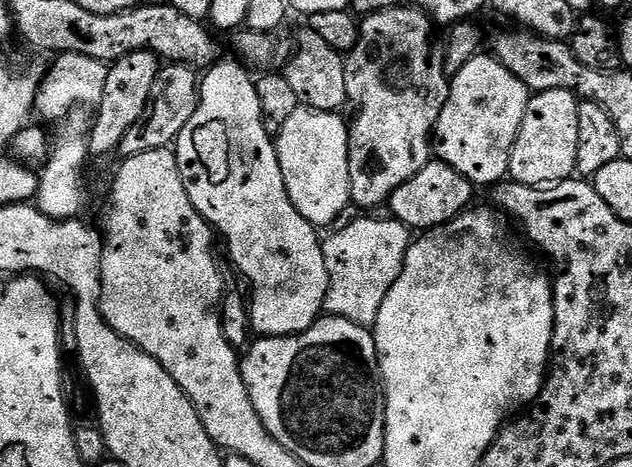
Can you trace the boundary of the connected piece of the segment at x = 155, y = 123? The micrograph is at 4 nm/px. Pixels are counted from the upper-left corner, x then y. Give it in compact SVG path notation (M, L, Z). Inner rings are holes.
M165 63L154 82L154 90L150 90L150 98L146 102L146 110L142 110L142 118L126 130L126 138L122 138L118 152L127 158L146 154L146 150L158 150L175 145L178 134L194 118L194 110L200 101L200 85L198 76L187 64Z

